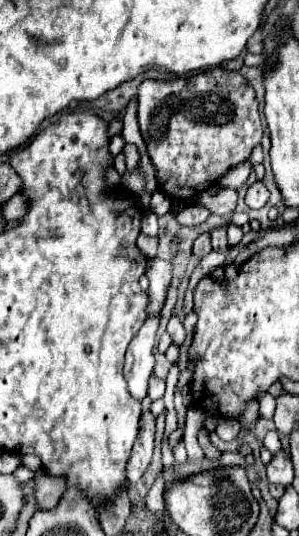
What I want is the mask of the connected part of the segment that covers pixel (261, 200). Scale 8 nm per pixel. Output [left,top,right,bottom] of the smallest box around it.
[245,182,269,210]

